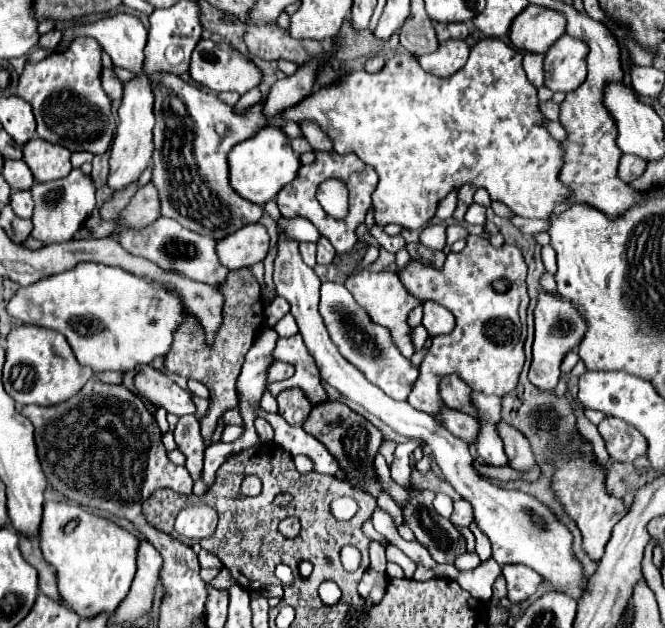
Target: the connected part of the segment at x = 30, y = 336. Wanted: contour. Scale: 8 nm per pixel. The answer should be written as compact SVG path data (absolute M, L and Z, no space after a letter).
M24 325L12 329L6 337L6 363L4 363L4 389L6 393L22 405L56 405L66 401L92 377L90 367L78 365L66 339L56 333L34 325Z

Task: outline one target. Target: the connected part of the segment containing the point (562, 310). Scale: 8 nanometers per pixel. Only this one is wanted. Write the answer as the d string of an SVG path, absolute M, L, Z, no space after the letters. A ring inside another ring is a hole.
M540 291L538 295L538 305L534 309L534 323L536 323L536 337L532 347L534 359L532 359L528 377L540 389L554 389L560 379L560 363L564 355L580 345L580 341L588 331L588 325L582 313L578 311L578 307L570 299L564 299L548 291Z

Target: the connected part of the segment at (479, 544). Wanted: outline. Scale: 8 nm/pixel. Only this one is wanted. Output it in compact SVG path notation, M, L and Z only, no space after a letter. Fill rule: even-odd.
M472 523L472 525L470 525L470 529L472 529L472 533L476 535L476 551L478 551L480 559L482 559L482 561L484 561L484 559L488 559L488 557L492 555L492 549L490 549L490 541L486 541L484 533L482 533L480 529L476 529L476 523Z

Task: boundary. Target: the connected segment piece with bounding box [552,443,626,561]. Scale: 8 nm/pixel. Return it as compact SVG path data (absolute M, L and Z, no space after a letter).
M586 443L582 447L582 453L584 453L584 459L578 459L578 457L572 457L570 461L554 459L556 473L552 477L552 487L554 487L560 503L564 503L568 515L572 519L576 519L576 523L584 535L584 549L592 555L594 561L600 561L604 547L606 547L606 541L610 539L612 527L626 515L626 507L620 499L616 499L614 495L610 495L606 491L602 473L588 463L588 457L592 453L590 443Z

